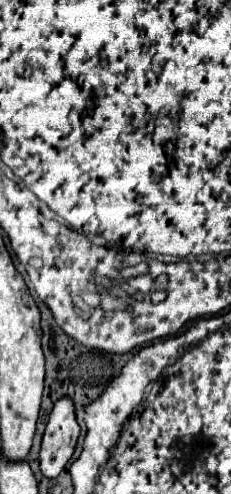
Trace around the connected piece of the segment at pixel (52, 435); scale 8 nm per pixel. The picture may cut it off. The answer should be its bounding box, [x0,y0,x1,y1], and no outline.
[41,396,79,478]

